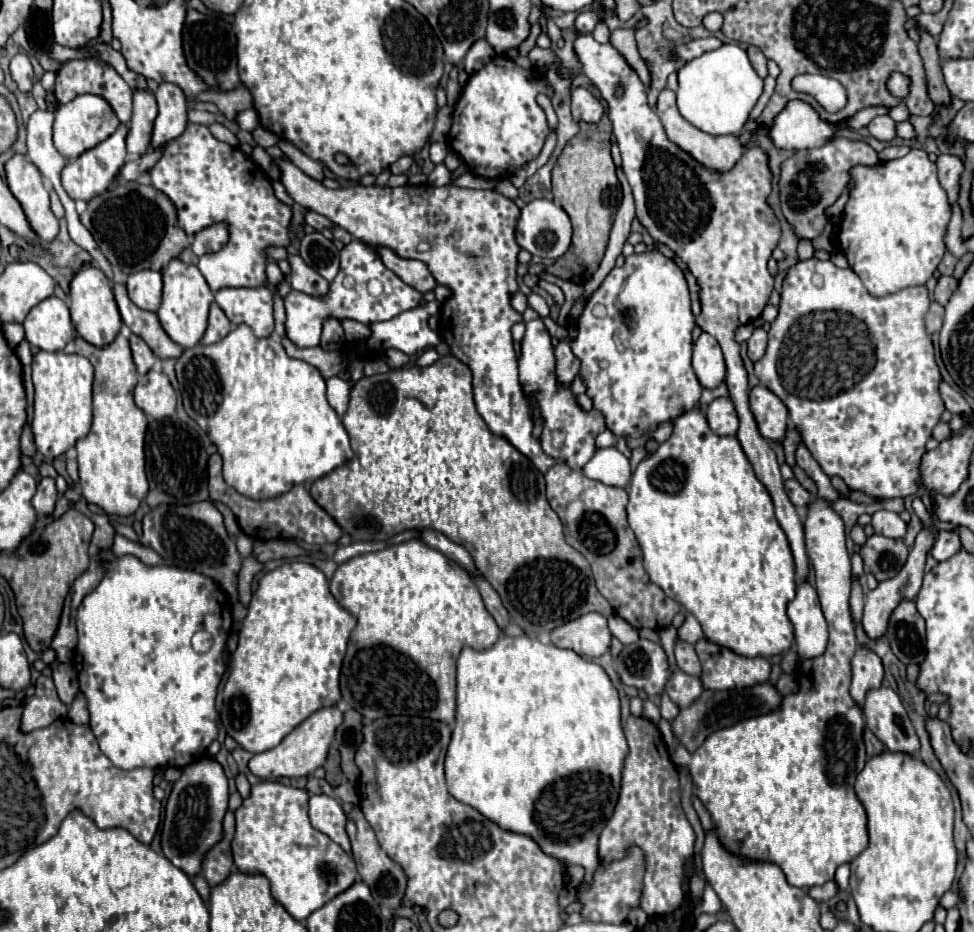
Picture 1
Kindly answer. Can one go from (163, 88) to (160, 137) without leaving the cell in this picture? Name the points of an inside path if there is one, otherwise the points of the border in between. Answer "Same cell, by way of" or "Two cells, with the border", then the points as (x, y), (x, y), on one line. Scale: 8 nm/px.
Same cell, by way of (161, 128)

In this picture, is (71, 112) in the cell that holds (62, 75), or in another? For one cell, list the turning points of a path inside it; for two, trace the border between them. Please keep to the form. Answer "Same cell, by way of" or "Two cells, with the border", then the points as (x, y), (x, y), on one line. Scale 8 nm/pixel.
Two cells, with the border (58, 104), (69, 103), (78, 95), (99, 95), (105, 99), (105, 102), (109, 103), (109, 106), (112, 107), (116, 117), (121, 122)

